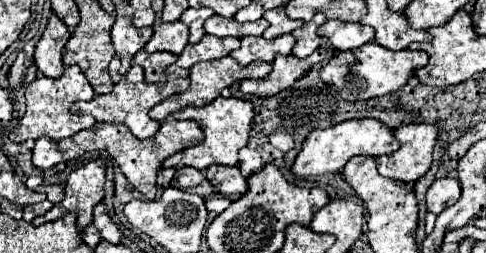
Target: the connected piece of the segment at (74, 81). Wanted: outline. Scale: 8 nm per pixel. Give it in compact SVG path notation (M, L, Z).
M76 65L66 67L62 77L58 77L58 79L50 79L50 77L34 79L26 87L26 113L20 119L20 127L18 127L22 141L40 139L40 137L48 137L52 141L58 141L64 137L72 137L76 131L92 127L96 123L92 116L72 115L70 113L70 105L74 101L92 99L92 97L94 97L94 91L92 91L88 79L84 77L84 73Z

